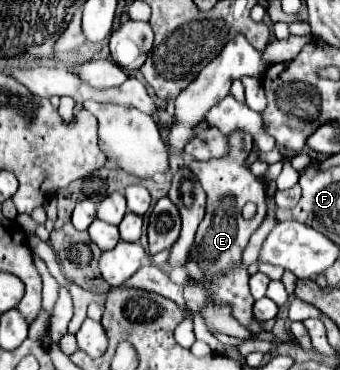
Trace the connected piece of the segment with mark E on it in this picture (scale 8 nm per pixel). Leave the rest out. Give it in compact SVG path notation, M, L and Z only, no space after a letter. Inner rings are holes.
M235 131L229 135L229 145L231 149L227 151L227 157L211 159L211 161L189 161L187 165L207 193L207 213L197 229L195 245L187 261L187 271L189 271L189 277L197 281L205 281L203 287L205 291L211 293L215 301L229 303L233 307L233 317L247 327L253 319L251 307L255 299L249 293L249 285L247 285L249 273L247 273L247 267L241 265L241 253L249 243L249 237L263 223L267 215L267 203L265 203L263 181L255 177L251 169L245 165L247 155L253 147L253 137L249 133ZM249 201L257 205L257 213L253 219L245 219L241 215L243 205Z

